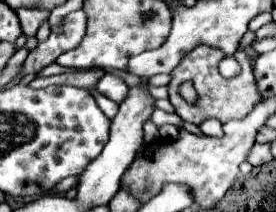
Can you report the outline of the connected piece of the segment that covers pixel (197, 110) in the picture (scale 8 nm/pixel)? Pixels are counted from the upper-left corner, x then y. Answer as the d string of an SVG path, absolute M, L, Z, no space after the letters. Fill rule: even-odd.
M200 45L196 47L194 51L190 51L182 61L180 65L172 71L172 79L168 83L168 95L170 95L170 103L174 105L176 113L184 119L184 121L190 121L194 125L200 125L204 119L210 119L210 117L216 117L220 119L222 123L228 123L232 119L240 119L244 115L248 115L254 105L260 101L260 93L256 89L256 81L254 81L254 73L252 73L252 59L248 55L246 49L238 49L234 53L234 59L240 63L242 71L232 77L232 79L224 79L218 71L218 63L224 59L224 53L216 47L208 47L208 45ZM184 81L192 81L194 83L194 89L198 91L198 103L196 105L190 105L186 103L180 95L178 95L178 85L184 83Z

